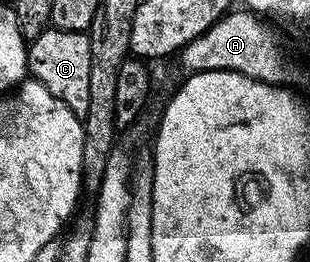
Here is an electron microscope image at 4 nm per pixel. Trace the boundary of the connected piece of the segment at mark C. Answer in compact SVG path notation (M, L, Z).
M48 26L27 46L27 71L53 98L65 102L80 118L89 110L89 38L87 32L70 32Z

